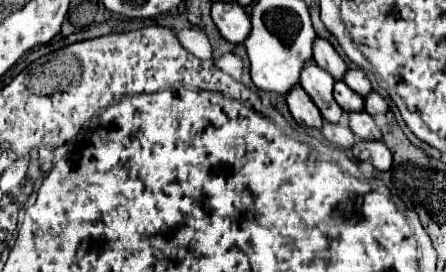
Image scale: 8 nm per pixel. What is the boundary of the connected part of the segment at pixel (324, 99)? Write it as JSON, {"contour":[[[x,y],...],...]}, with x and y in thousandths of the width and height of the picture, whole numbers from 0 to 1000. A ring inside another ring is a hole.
{"contour":[[[693,228],[688,250],[675,265],[675,309],[679,309],[684,338],[702,360],[711,397],[720,404],[724,434],[733,449],[756,456],[760,434],[769,426],[769,404],[760,397],[760,382],[747,360],[751,294],[733,265],[724,265],[706,228]]]}

